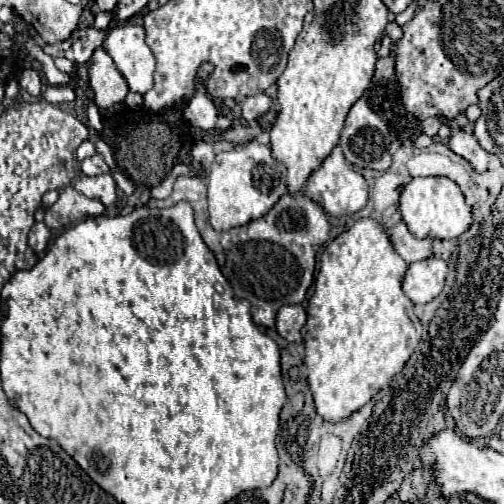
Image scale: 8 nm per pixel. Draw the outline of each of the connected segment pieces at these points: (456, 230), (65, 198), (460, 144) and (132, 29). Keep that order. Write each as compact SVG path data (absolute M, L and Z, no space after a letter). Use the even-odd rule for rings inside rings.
M439 176L413 178L409 184L405 184L399 196L399 212L409 232L417 238L459 238L473 222L471 208L467 206L459 186L453 180Z
M71 186L59 194L59 200L45 210L45 224L49 228L67 228L87 216L101 216L105 206L99 200L91 200Z
M455 130L447 142L447 146L463 156L465 160L469 160L473 164L473 168L477 172L485 172L487 170L487 158L489 154L481 148L481 144L475 140L475 136L471 132L465 132L465 130Z
M121 24L107 32L103 48L113 58L131 92L145 94L153 86L155 58L145 44L145 30L139 24Z

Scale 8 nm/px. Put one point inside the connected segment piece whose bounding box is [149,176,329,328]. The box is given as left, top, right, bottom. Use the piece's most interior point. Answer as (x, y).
(270, 262)

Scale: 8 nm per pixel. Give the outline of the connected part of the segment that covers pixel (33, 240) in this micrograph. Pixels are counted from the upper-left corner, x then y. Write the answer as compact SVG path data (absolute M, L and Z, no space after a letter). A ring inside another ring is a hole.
M43 222L33 224L33 228L29 232L29 248L35 250L37 254L43 254L45 248L47 248L49 236L51 236L51 232L49 232L49 228Z

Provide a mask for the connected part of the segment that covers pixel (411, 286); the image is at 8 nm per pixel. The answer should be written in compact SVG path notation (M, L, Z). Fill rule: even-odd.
M427 258L409 264L401 286L415 304L427 304L443 290L447 264L441 258Z

